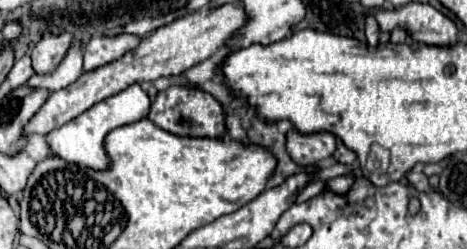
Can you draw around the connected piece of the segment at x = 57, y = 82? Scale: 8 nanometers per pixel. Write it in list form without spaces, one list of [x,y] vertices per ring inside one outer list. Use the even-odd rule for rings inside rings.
[[[72,38],[70,48],[66,52],[66,58],[56,68],[56,72],[54,74],[46,74],[46,76],[32,76],[26,82],[26,86],[28,88],[44,88],[48,92],[56,92],[56,90],[62,90],[62,88],[70,86],[84,72],[82,70],[82,56],[84,56],[82,38]]]

